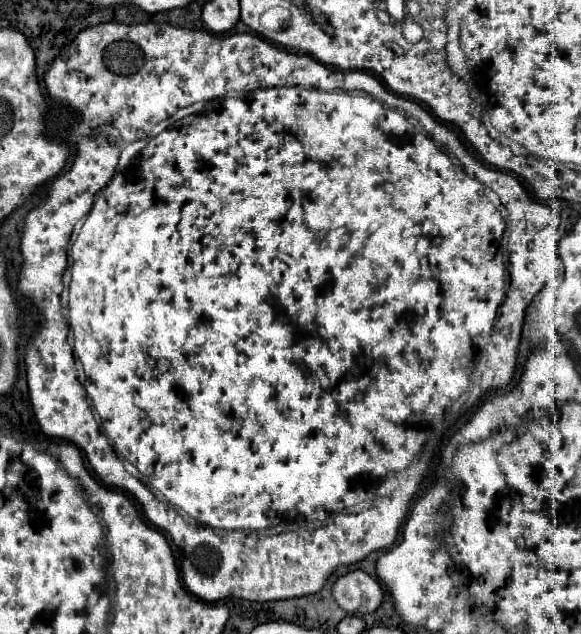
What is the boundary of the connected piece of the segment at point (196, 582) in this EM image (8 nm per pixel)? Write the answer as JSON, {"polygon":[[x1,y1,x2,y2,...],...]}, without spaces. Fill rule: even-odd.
{"polygon":[[116,21,100,23,96,27,82,29,76,35,76,39,68,47,62,49,62,53,52,61,52,65,44,73,44,83,46,83,46,91,48,91,50,99,56,101,60,107,64,107,76,119,74,125,68,129,68,137,76,147,76,155,72,159,70,169,60,173,56,179,52,179,52,183,46,189,46,197,34,209,30,209,30,213,26,215,26,225,24,225,24,235,22,235,24,267,22,267,20,277,18,277,16,293,18,291,20,296,28,297,32,311,39,313,39,322,36,322,36,330,31,334,28,349,26,349,26,375,28,375,30,403,32,403,34,415,36,415,36,419,40,423,40,429,50,437,70,441,72,445,82,449,84,455,86,455,88,465,92,467,92,471,98,475,98,479,104,485,122,489,122,491,130,493,140,503,146,519,154,527,166,531,172,537,174,545,180,547,180,551,182,551,182,563,180,563,182,581,184,581,186,589,194,597,198,597,198,599,202,599,206,603,216,603,216,601,222,601,222,599,228,599,228,597,238,597,238,599,246,599,246,601,278,601,278,599,314,595,324,587,326,579,336,571,336,567,354,565,354,563,366,559,374,551,388,549,398,537,398,529,400,529,400,525,402,525,402,521,404,521,404,517,408,513,410,501,420,491,420,485,428,477,428,471,430,473,432,458,439,449,443,434,451,425,454,425,458,417,475,407,480,399,486,397,488,393,492,393,492,391,509,391,516,386,516,373,518,373,516,369,522,369,523,372,524,368,524,365,518,363,518,349,520,349,526,317,536,315,536,325,544,325,544,323,550,321,548,317,552,317,550,313,554,313,554,307,556,307,556,301,558,301,558,290,563,277,563,266,560,253,558,253,558,239,560,239,560,235,558,235,558,215,550,207,532,201,526,187,514,175,510,175,506,171,500,171,500,169,492,169,492,167,484,165,480,159,476,159,466,149,466,145,462,141,458,141,458,135,446,123,442,123,442,121,438,123,428,111,424,111,422,105,418,105,413,100,396,95,396,93,388,90,370,72,331,69,320,63,320,61,312,59,310,55,292,53,292,51,288,51,288,49,284,49,280,45,272,45,272,43,258,35,252,35,252,33,214,35,214,33,208,33,208,31,180,29,180,27,174,27,170,23,154,23,154,21,150,21,150,23,134,23,134,25,122,25,122,23,116,23],[146,137,152,138,148,141,148,145,134,157,132,165,126,171,118,173,118,166,116,167,116,165,118,165,118,157,120,157,120,147,126,145,126,143,138,141,138,139,146,139],[456,160,460,162,459,164,464,171,458,165,454,165],[86,213,88,213,88,217,84,221,76,241,72,244,74,236,72,227],[376,235,384,235,384,239,380,239,380,243,376,243],[360,245,372,247,372,255,368,251,362,251],[70,257,72,258,72,264,69,301,68,305,63,308,60,305,62,273,71,262],[74,359,77,362,77,376,79,373,86,373,86,395,84,395,85,385,82,387,78,377,76,377]]}

